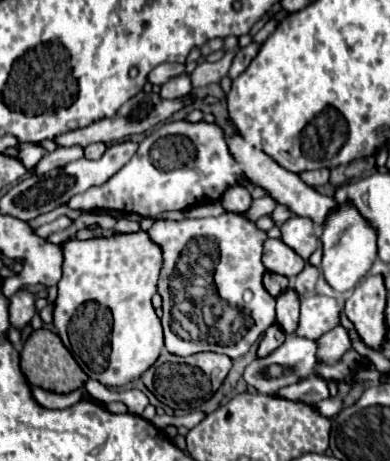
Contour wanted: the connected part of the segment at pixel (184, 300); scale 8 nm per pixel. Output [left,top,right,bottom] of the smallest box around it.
[149,213,275,359]

